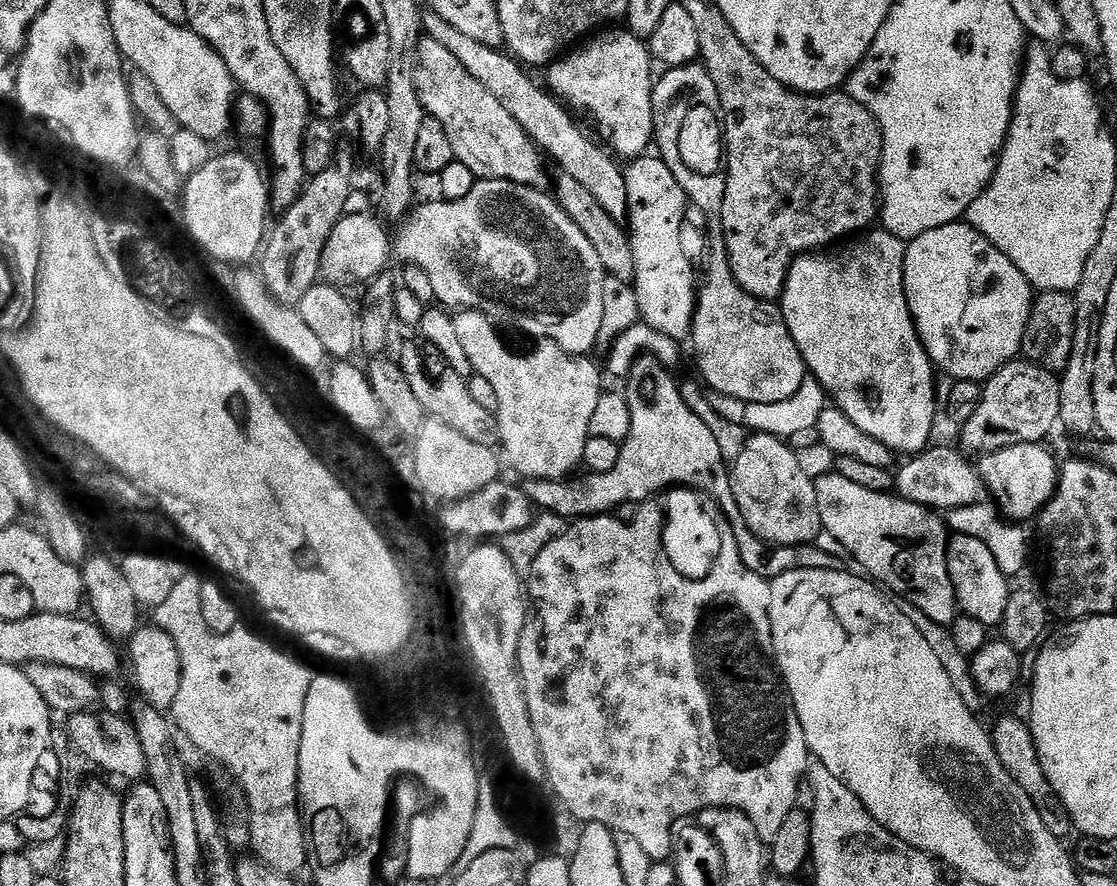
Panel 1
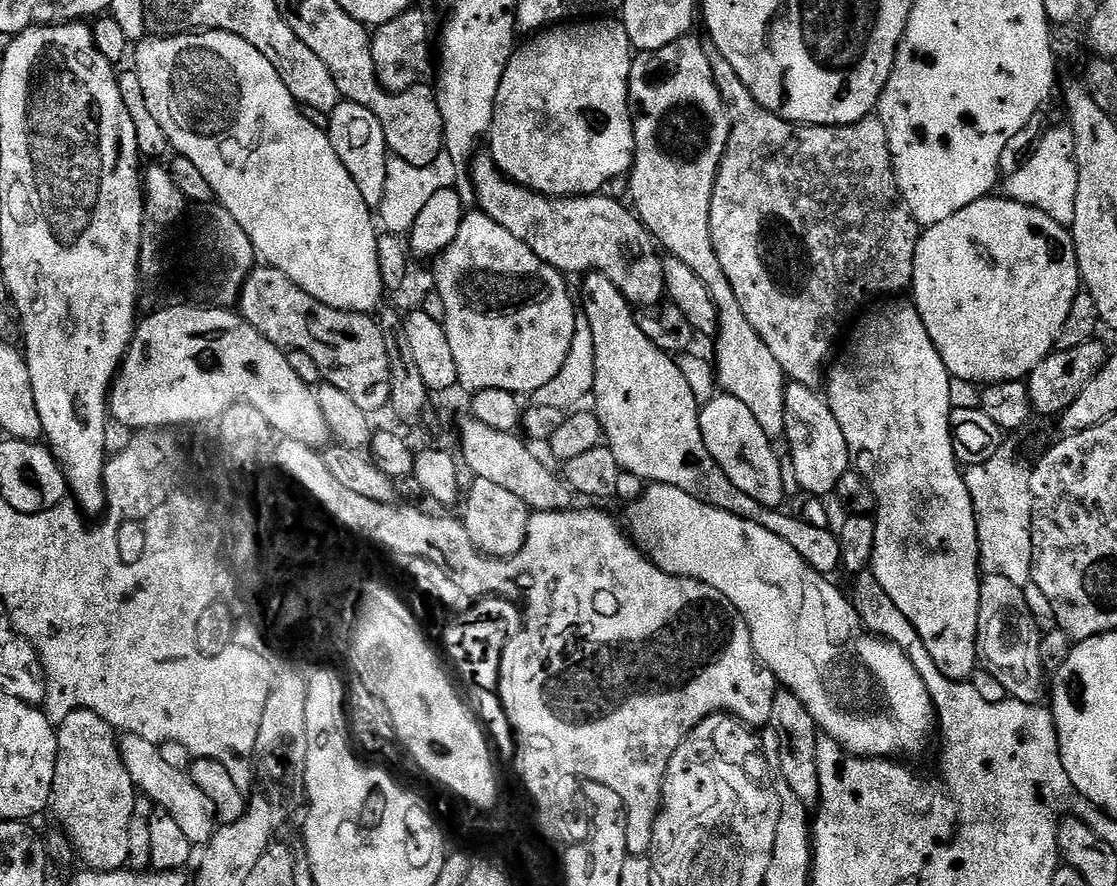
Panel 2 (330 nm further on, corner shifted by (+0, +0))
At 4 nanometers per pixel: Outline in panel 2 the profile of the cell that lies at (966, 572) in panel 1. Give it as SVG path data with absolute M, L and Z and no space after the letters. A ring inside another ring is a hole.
M985 575L980 581L980 613L976 647L983 667L1002 686L1006 686L1009 697L1023 704L1040 704L1046 696L1046 673L1040 653L1041 631L1037 628L1026 606L1023 587L1010 578Z

